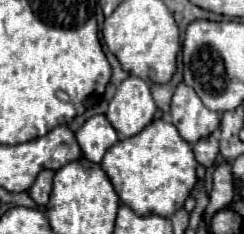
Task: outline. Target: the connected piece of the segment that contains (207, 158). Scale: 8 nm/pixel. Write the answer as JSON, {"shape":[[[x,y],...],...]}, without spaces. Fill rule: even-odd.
{"shape":[[[208,135],[206,139],[200,139],[198,143],[192,145],[194,157],[200,165],[204,167],[214,167],[216,159],[218,159],[218,139],[216,135]]]}

